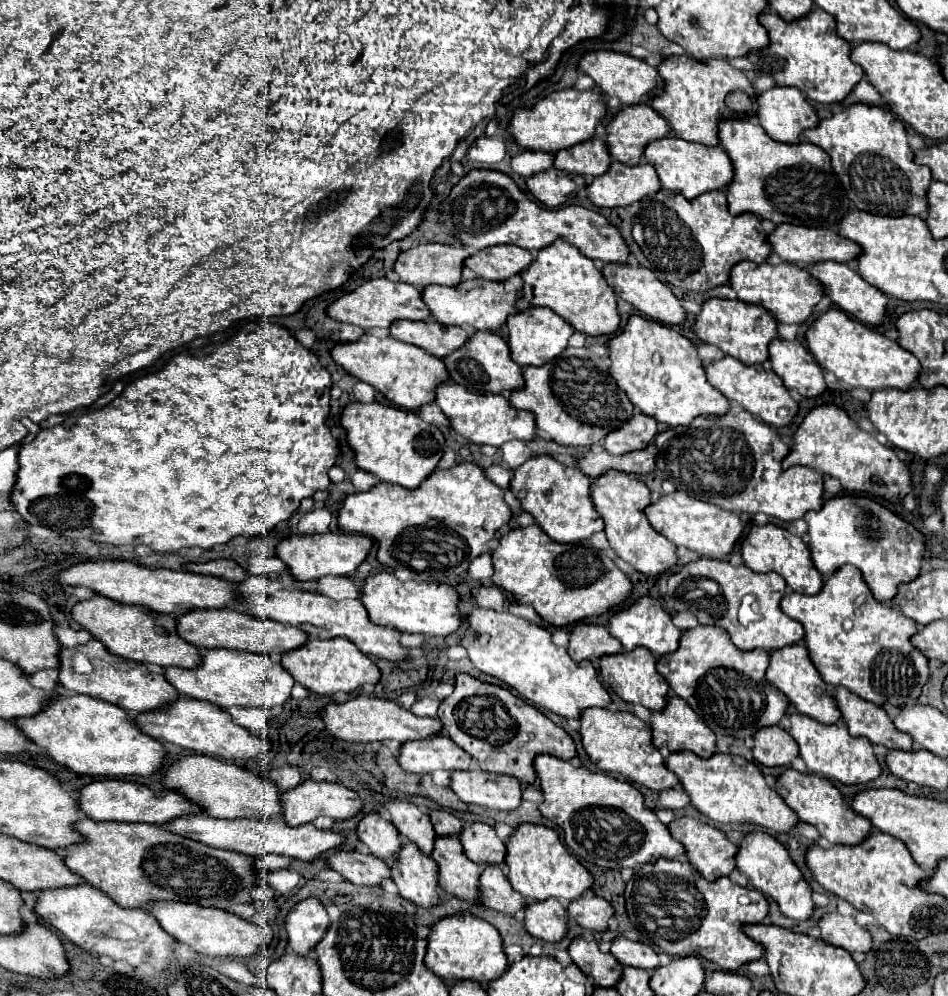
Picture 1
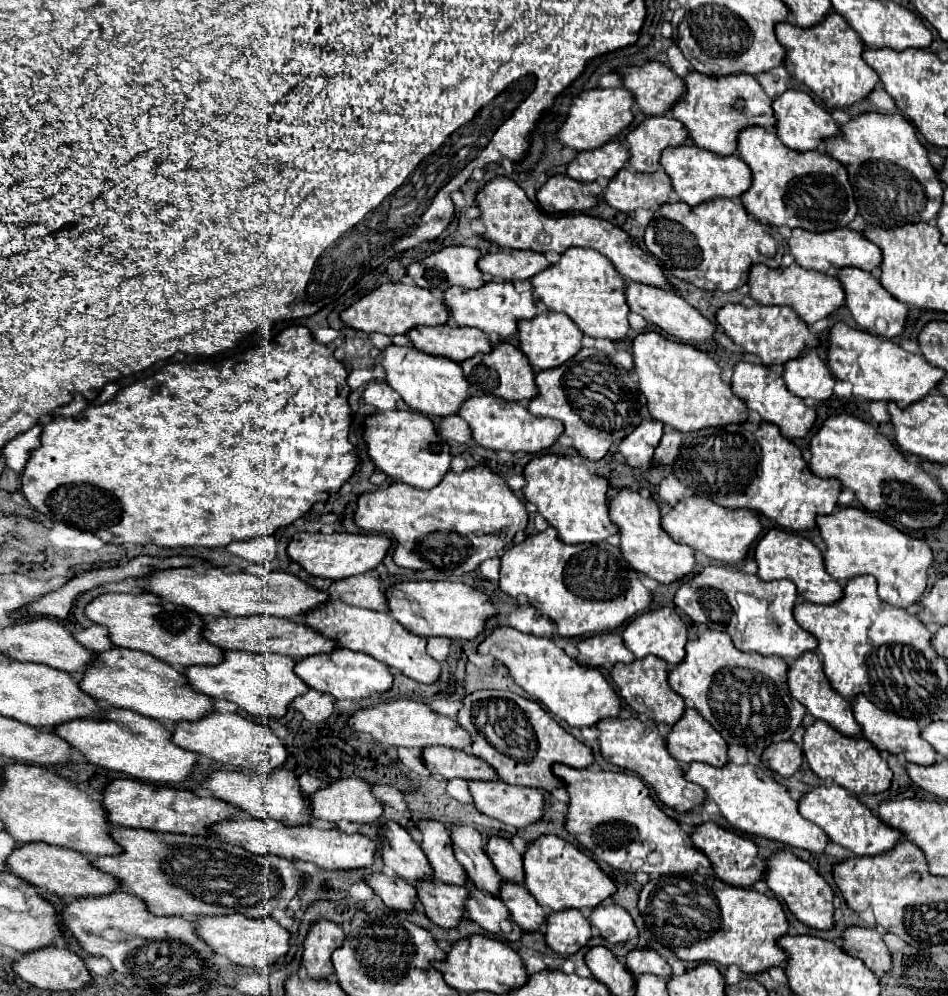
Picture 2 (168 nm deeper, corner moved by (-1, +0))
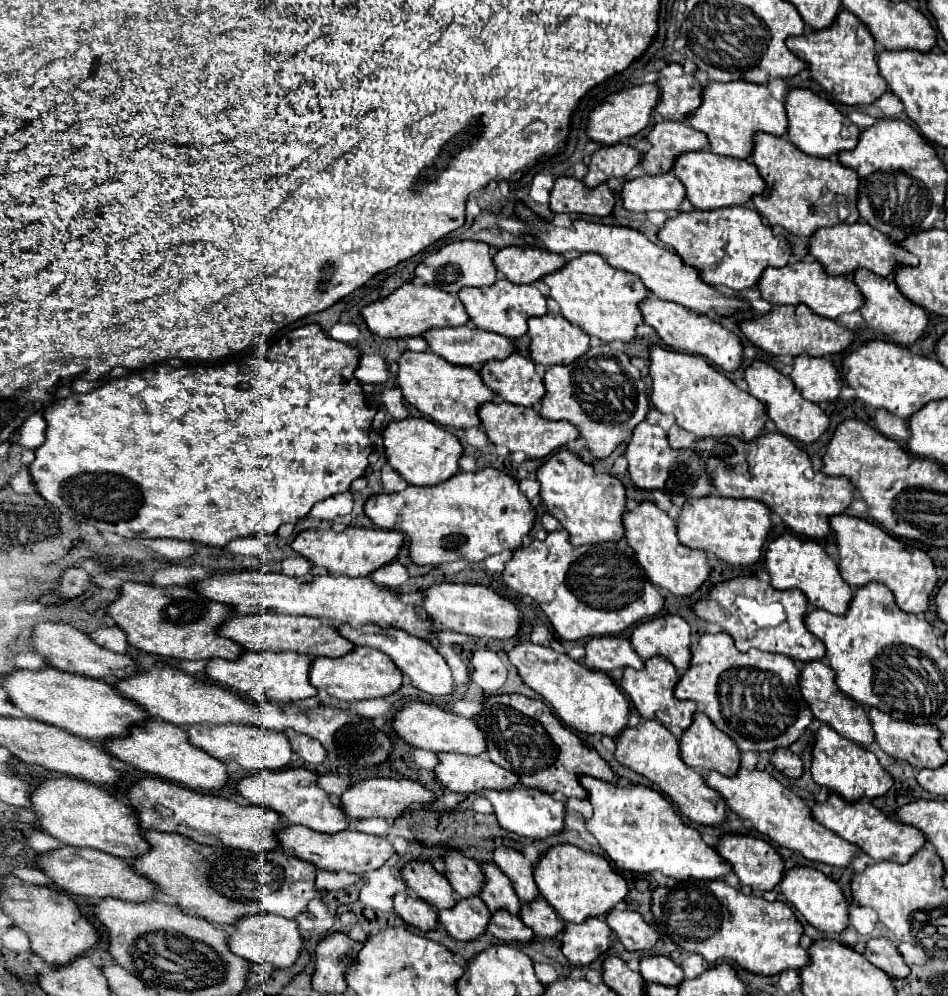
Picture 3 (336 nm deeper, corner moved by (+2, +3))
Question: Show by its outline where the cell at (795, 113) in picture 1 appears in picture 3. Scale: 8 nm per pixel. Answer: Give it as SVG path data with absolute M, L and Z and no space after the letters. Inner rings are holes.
M806 87L790 89L784 99L784 107L788 113L788 139L804 153L814 157L836 157L836 153L854 149L858 145L860 129L846 119L830 101L818 97L814 91Z

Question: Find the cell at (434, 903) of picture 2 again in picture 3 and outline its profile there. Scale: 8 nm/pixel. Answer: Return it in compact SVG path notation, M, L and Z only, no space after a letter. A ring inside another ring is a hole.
M474 895L472 899L460 899L454 909L440 909L438 921L446 927L448 935L460 941L470 941L486 931L490 911L484 901Z

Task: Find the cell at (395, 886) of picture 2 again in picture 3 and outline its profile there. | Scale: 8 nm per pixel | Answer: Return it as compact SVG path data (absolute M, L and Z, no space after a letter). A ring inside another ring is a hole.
M398 891L394 897L394 911L408 923L414 925L422 931L434 929L436 927L436 913L432 909L432 905L426 905L426 901L422 901L420 897L412 897L408 891Z

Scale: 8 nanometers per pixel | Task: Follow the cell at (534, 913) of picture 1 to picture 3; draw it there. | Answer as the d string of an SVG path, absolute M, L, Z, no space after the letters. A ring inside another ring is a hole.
M590 917L582 925L568 923L562 935L562 953L572 965L588 965L610 947L610 933L610 927L598 917Z

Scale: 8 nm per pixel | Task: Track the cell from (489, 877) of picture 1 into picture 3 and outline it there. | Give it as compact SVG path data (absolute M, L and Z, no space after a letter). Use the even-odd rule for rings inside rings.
M542 897L522 903L522 911L518 915L524 921L524 925L528 925L534 931L536 937L554 937L566 925L562 919L558 921L558 915Z

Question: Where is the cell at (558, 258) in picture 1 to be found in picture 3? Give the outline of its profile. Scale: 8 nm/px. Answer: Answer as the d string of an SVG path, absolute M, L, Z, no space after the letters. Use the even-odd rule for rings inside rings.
M584 253L566 261L558 273L546 275L542 281L548 285L550 297L560 305L564 319L578 325L588 335L596 335L604 343L610 343L614 339L626 343L634 339L634 331L642 323L638 303L648 297L644 283L636 275L610 267L596 253Z

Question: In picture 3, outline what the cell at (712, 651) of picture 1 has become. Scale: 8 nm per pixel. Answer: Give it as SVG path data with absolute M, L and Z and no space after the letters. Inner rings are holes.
M728 633L702 635L698 643L690 647L690 651L692 651L690 667L674 687L674 695L678 699L694 701L698 705L698 711L706 713L720 731L730 735L740 751L772 753L776 747L790 747L810 725L812 711L802 699L798 689L800 669L790 657L778 655L778 653L766 653L758 649L750 649L748 653L742 653L734 647L734 641Z

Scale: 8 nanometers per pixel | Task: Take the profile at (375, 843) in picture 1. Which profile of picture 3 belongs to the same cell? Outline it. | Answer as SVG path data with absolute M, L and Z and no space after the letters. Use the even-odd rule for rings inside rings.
M414 859L408 861L400 875L408 889L412 889L420 899L432 903L436 909L448 909L456 903L456 895L444 875L440 875L432 863Z

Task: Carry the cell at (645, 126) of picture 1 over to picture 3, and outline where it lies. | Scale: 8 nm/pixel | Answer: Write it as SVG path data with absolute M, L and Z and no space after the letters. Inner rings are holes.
M682 121L654 123L646 135L650 149L642 155L642 169L646 175L660 175L672 169L678 155L688 151L700 151L708 147L706 135L692 129Z

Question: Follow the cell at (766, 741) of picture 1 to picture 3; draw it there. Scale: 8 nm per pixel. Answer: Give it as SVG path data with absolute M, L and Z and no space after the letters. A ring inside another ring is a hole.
M774 749L770 763L778 771L782 771L786 777L798 779L802 775L802 759L796 753L792 753L790 749Z

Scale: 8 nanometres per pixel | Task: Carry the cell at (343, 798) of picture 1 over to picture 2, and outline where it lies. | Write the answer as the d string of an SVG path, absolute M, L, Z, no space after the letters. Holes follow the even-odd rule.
M361 778L335 780L321 792L309 796L317 820L349 820L357 824L375 822L383 814L381 800L371 792L373 784Z

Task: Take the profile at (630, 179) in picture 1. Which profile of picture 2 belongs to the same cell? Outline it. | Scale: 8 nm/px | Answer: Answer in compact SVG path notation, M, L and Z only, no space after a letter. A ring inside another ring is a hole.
M623 168L609 182L603 198L619 212L633 212L637 208L657 210L659 206L671 202L671 194L671 178L663 170L657 170L653 174L641 174Z

